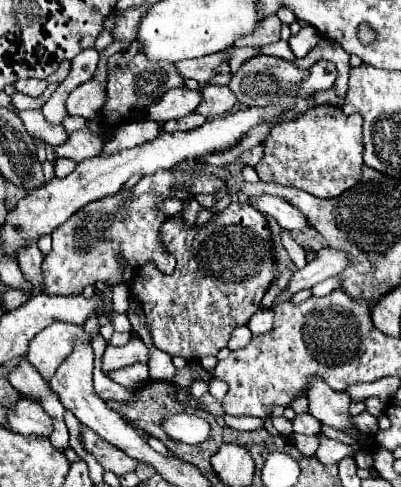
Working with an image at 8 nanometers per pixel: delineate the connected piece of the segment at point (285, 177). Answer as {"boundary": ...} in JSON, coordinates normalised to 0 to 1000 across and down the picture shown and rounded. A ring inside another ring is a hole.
{"boundary":[[[786,220],[736,248],[696,253],[671,273],[661,322],[636,343],[651,372],[756,388],[800,409],[845,405],[900,368],[905,343],[905,240],[860,236],[845,220]]]}

